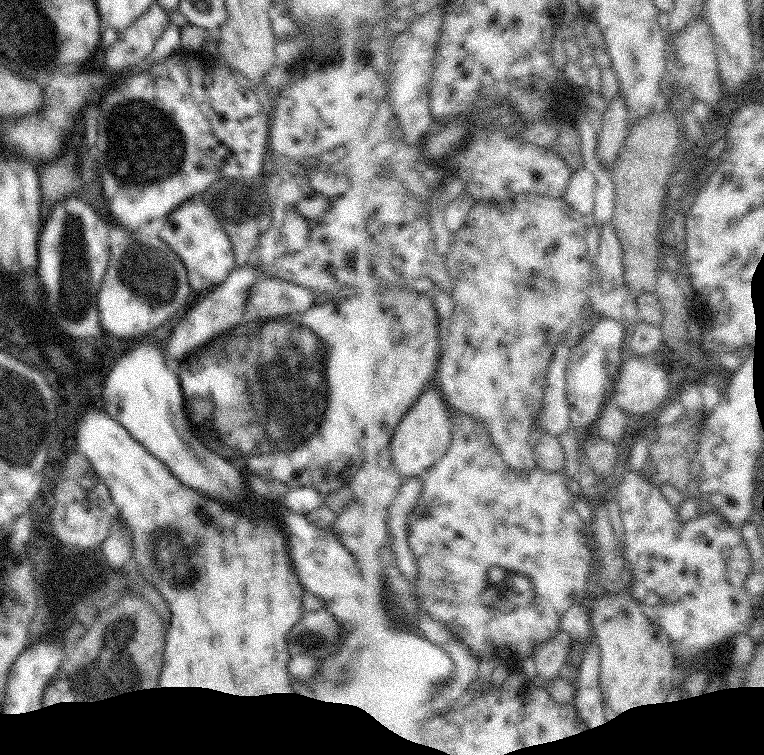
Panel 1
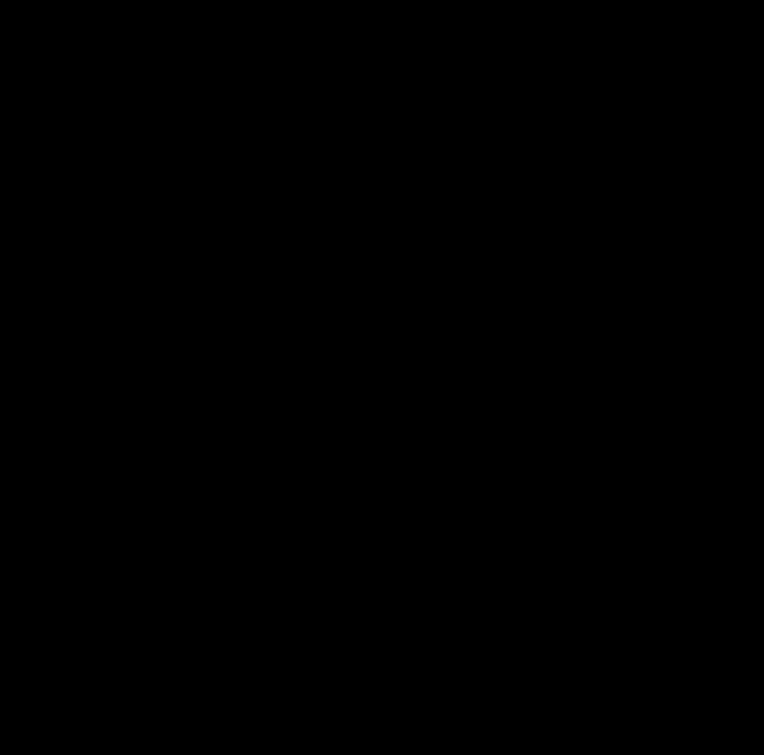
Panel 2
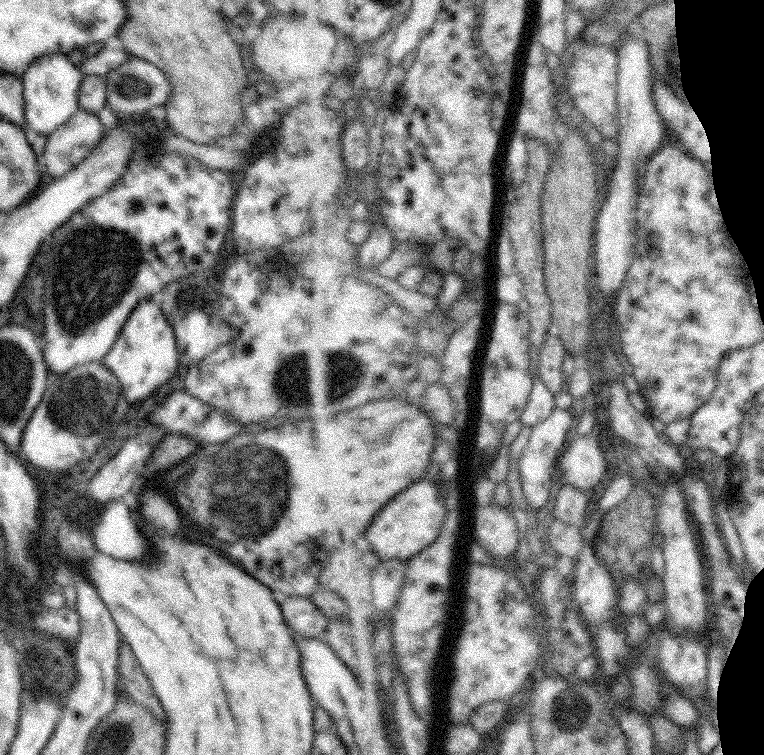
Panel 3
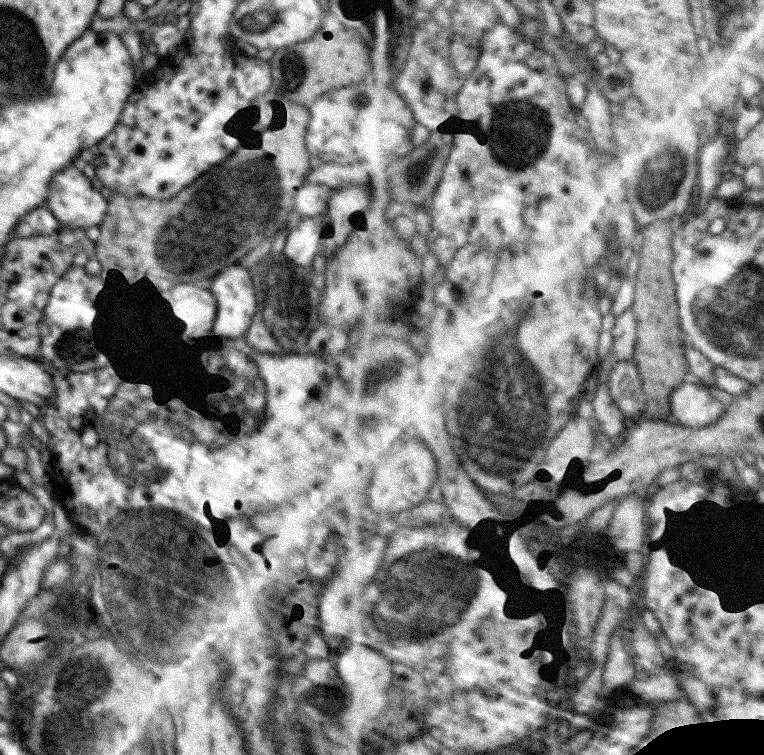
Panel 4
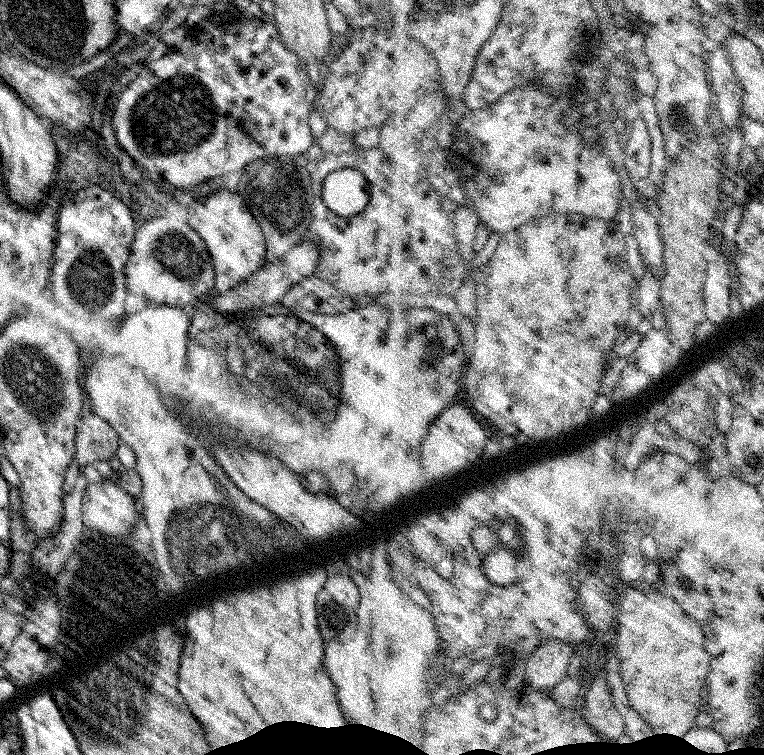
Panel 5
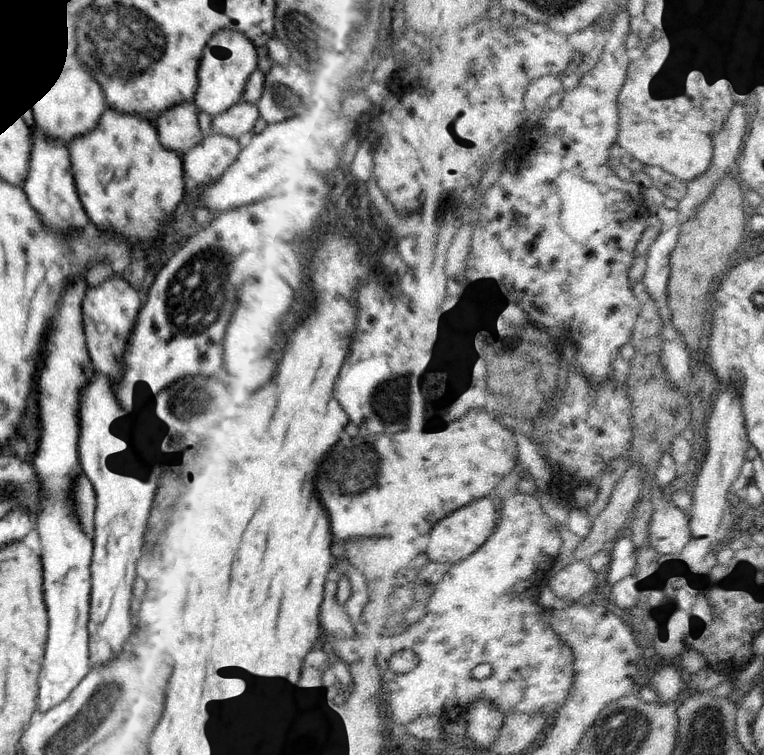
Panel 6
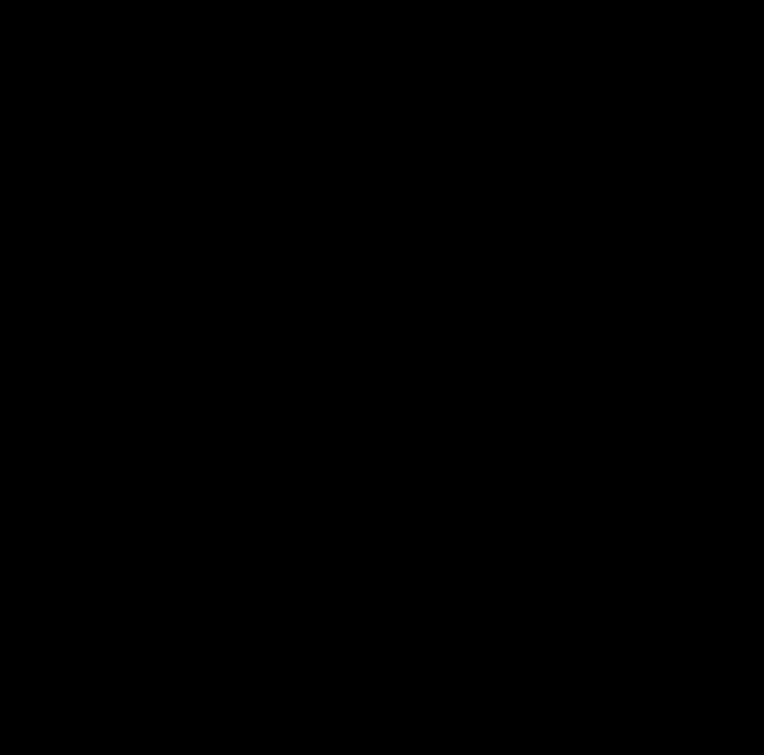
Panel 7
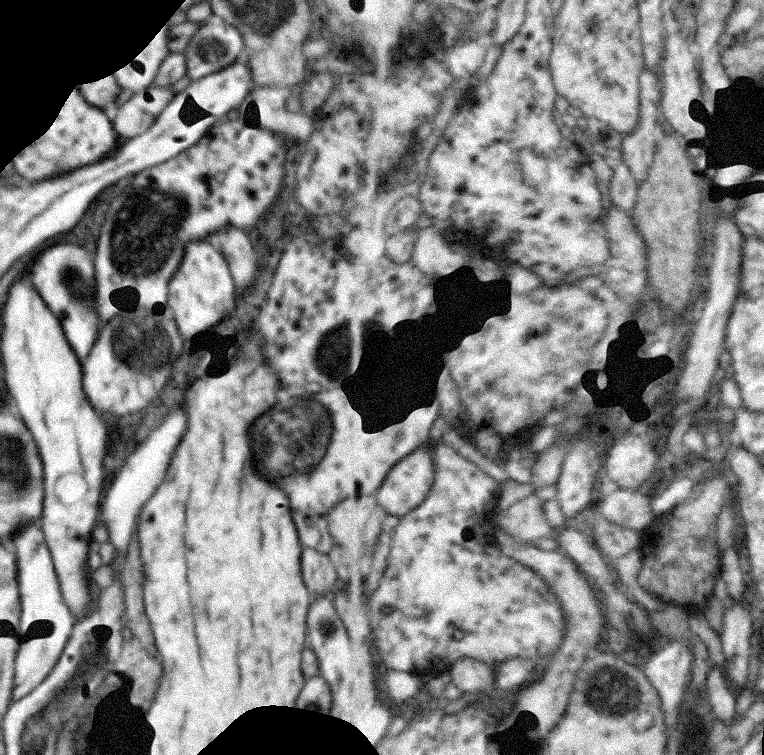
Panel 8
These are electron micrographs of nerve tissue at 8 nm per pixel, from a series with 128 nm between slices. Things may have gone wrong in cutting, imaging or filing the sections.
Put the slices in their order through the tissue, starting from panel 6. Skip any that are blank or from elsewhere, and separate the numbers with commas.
6, 8, 3, 1, 5, 4

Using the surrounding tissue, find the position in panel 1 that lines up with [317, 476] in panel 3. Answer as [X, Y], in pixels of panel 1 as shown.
[362, 365]

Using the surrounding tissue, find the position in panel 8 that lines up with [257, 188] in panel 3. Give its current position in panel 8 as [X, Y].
[315, 153]

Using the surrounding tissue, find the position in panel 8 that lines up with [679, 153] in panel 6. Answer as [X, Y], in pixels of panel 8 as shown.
[602, 94]

